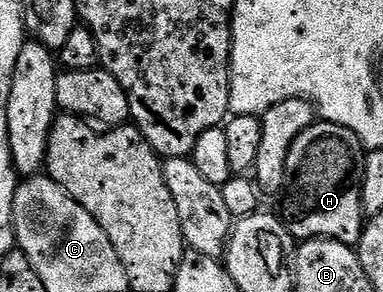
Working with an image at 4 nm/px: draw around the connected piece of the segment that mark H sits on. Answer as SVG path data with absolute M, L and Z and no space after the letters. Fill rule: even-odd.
M329 120L314 122L294 138L294 146L290 146L290 154L286 154L284 190L278 197L278 215L297 241L337 240L353 246L359 244L366 223L362 206L365 155L365 146L354 130L346 130L346 126L338 126Z

